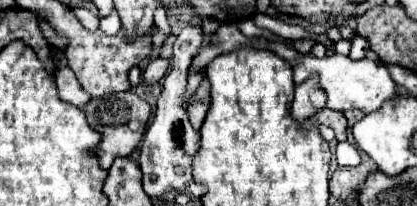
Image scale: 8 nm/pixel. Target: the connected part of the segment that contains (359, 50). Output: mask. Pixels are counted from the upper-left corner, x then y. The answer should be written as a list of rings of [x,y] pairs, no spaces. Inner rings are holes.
[[[356,34],[356,36],[352,38],[352,48],[350,48],[350,54],[348,54],[348,56],[350,56],[352,60],[362,60],[362,58],[366,58],[368,48],[370,48],[368,40]]]

